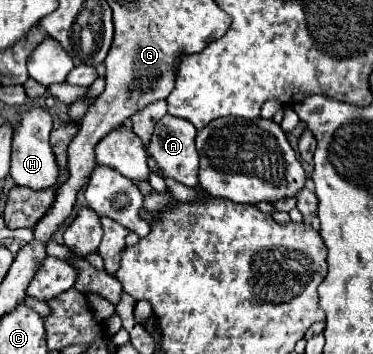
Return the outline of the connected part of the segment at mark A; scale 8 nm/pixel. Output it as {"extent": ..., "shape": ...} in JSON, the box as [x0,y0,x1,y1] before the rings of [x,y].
{"extent":[148,114,198,188],"shape":[[[166,114],[156,122],[154,134],[148,142],[148,154],[154,158],[160,172],[166,178],[172,178],[190,188],[198,184],[198,152],[194,146],[194,138],[196,138],[196,128],[190,122],[186,122],[186,118],[176,118]]]}

